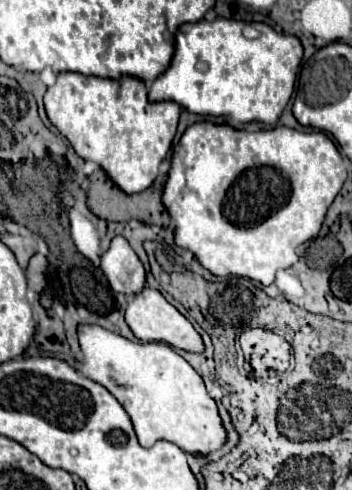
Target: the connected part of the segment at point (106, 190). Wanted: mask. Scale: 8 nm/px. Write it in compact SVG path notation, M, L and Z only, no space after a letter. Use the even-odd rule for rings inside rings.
M98 168L94 174L90 174L90 188L88 188L88 204L90 204L90 210L98 216L98 218L104 218L104 220L116 220L116 222L122 222L122 220L140 220L140 222L146 222L146 224L158 224L162 228L170 226L170 214L166 212L164 204L162 204L162 186L152 186L144 192L138 192L138 194L126 194L122 192L110 178L108 174Z

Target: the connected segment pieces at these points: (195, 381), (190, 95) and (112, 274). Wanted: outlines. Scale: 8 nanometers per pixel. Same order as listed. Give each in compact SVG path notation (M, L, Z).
M78 326L82 374L102 384L128 412L138 442L150 448L158 440L174 442L188 454L210 454L226 444L226 430L202 376L168 344L130 342L100 326Z
M214 18L212 21L198 20L182 24L176 30L174 56L170 66L150 82L148 98L150 102L174 100L186 110L204 116L230 116L236 122L264 122L274 124L282 110L286 108L302 60L302 44L292 34L280 34L268 24L260 22L260 31L254 22L244 22L233 18Z
M116 236L102 254L100 268L114 292L138 294L146 284L146 270L140 258L122 236Z

